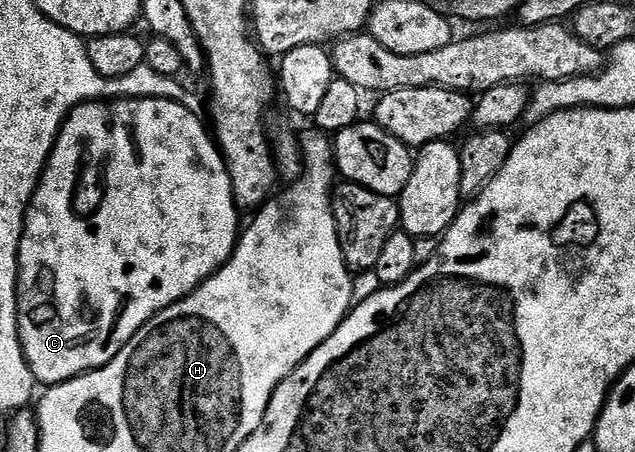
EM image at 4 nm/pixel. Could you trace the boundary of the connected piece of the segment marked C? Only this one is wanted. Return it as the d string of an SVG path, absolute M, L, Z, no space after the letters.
M115 98L80 104L68 115L58 133L42 178L26 210L26 227L18 245L18 335L22 351L35 383L49 388L61 382L71 382L89 370L98 370L110 361L152 320L161 310L186 298L196 287L207 282L220 267L226 265L234 254L240 237L238 217L240 211L234 200L234 189L230 173L226 170L226 159L218 149L211 131L202 127L199 115L184 108L178 102L163 98Z

